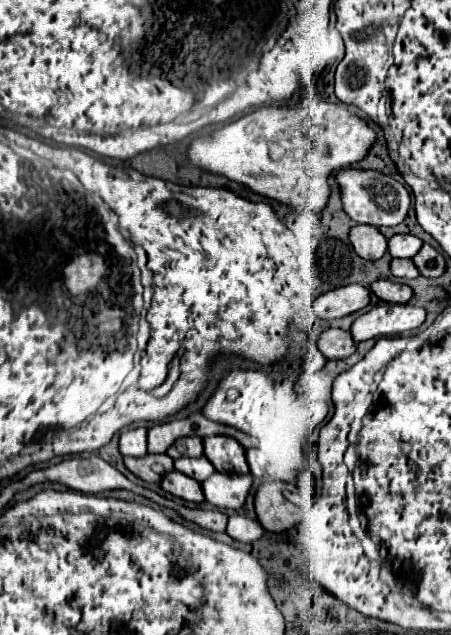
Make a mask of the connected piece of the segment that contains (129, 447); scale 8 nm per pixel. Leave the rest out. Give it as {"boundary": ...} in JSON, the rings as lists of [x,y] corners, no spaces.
{"boundary":[[[138,427],[132,431],[124,431],[120,435],[120,453],[124,457],[144,457],[146,451],[146,429]]]}

